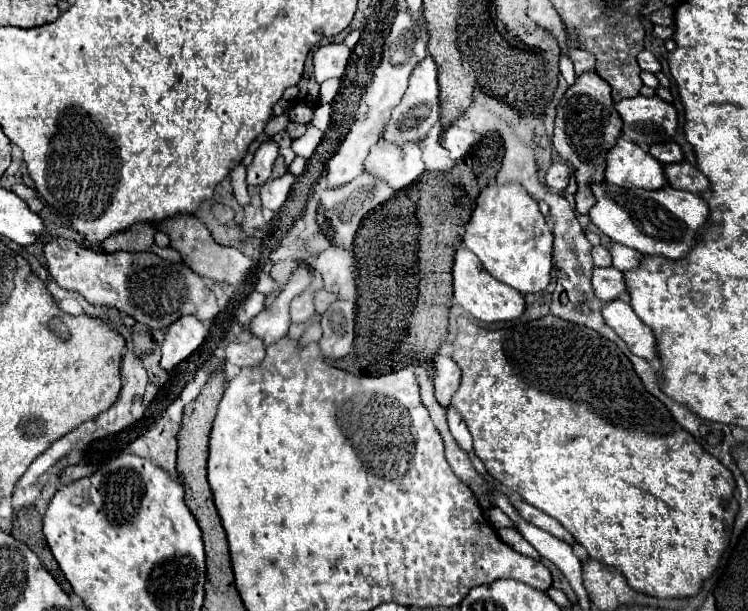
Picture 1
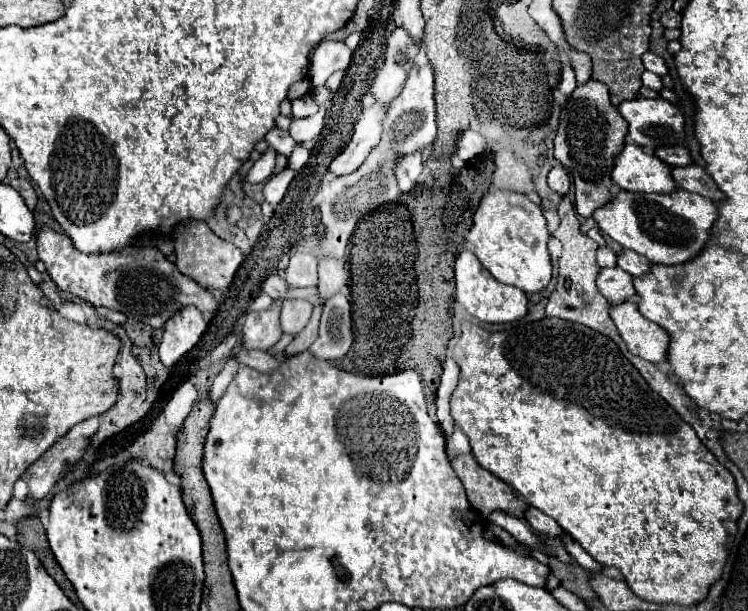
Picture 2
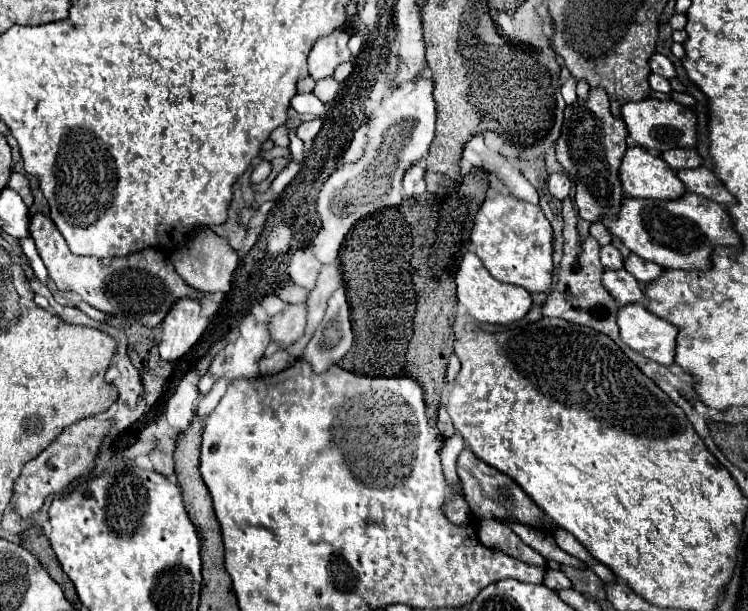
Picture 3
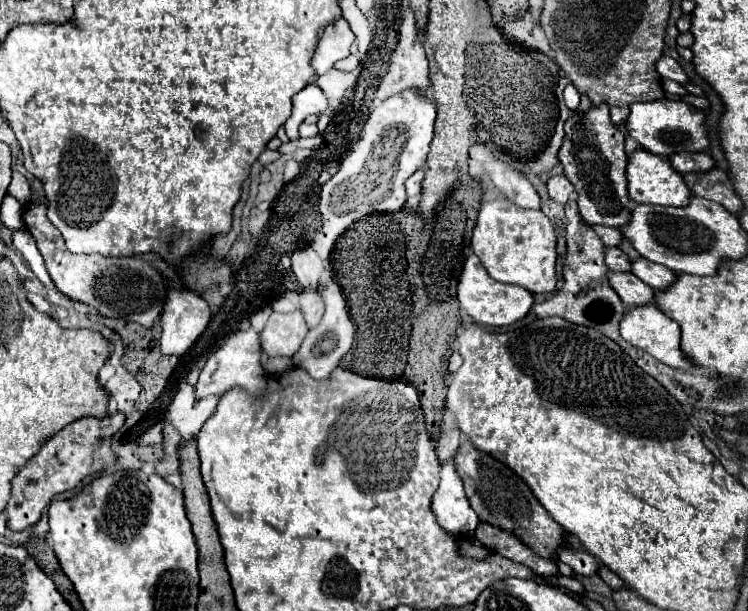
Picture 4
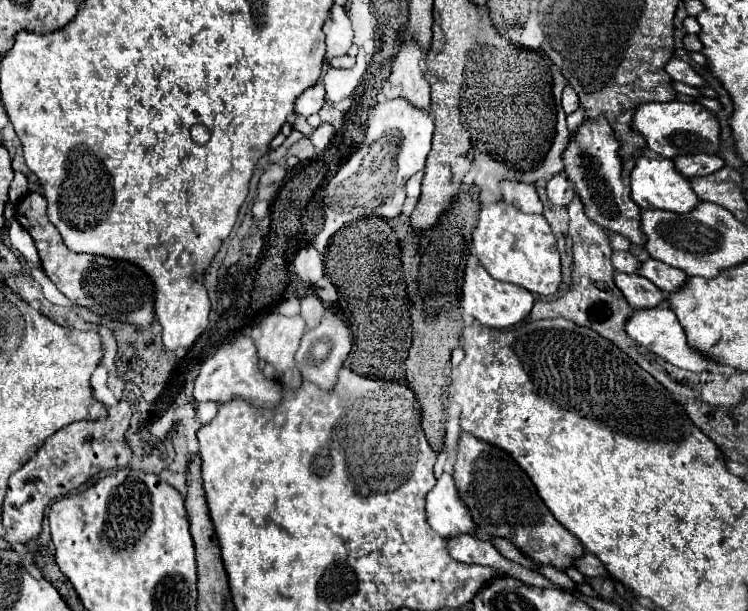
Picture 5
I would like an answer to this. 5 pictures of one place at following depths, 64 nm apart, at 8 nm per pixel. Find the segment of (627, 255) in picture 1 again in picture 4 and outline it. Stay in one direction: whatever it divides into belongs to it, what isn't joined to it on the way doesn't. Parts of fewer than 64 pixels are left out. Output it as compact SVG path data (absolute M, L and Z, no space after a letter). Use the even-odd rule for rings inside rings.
M638 258L632 262L632 270L634 276L638 276L642 282L646 282L652 288L664 288L668 284L672 284L672 280L676 278L676 272L670 268L664 268L660 264L654 264L650 260Z

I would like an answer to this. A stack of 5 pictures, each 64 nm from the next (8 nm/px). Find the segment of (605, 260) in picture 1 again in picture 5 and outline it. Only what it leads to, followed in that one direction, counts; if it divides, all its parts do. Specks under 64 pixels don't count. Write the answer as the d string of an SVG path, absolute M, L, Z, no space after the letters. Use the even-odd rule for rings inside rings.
M614 250L610 260L612 260L612 266L614 266L616 272L626 272L626 274L634 274L636 268L640 266L640 262L630 252L618 252L618 250Z

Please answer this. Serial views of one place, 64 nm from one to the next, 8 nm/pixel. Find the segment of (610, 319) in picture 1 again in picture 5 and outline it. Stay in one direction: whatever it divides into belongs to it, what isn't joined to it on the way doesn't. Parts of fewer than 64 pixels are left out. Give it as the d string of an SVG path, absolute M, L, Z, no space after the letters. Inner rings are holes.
M654 306L654 308L644 308L644 310L636 310L628 322L626 322L626 334L628 338L632 338L634 342L638 342L640 346L644 346L646 350L650 350L652 354L660 356L662 360L678 366L678 368L684 368L684 370L690 370L690 372L704 372L708 364L708 358L700 356L696 350L688 348L686 344L686 336L684 336L684 330L680 326L680 322L676 320L676 316L672 314L672 310L668 310L666 306Z

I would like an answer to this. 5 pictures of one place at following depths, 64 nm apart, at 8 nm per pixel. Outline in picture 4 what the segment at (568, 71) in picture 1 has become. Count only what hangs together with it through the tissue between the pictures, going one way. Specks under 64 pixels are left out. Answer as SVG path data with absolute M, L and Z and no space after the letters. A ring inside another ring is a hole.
M568 84L568 86L564 88L564 100L566 100L566 106L568 106L570 110L576 110L576 108L578 108L580 96L578 96L578 90L574 88L574 84Z

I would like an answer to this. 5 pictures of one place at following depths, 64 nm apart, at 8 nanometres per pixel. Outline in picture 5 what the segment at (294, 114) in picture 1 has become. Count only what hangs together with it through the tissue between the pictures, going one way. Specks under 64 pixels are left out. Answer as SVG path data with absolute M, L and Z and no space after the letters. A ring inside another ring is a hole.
M316 82L314 86L310 86L308 90L304 90L298 98L296 98L296 108L294 112L298 116L310 116L320 112L320 108L324 106L326 98L324 98L324 86L320 82Z

